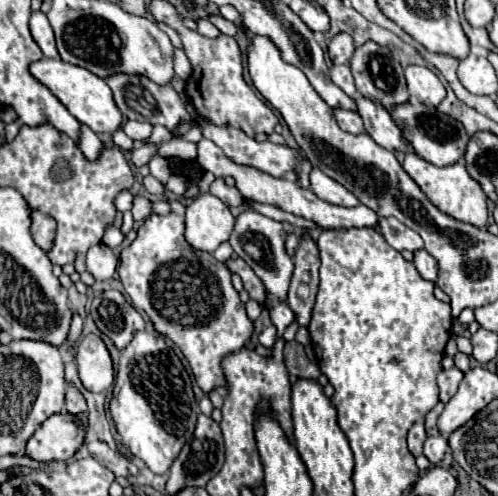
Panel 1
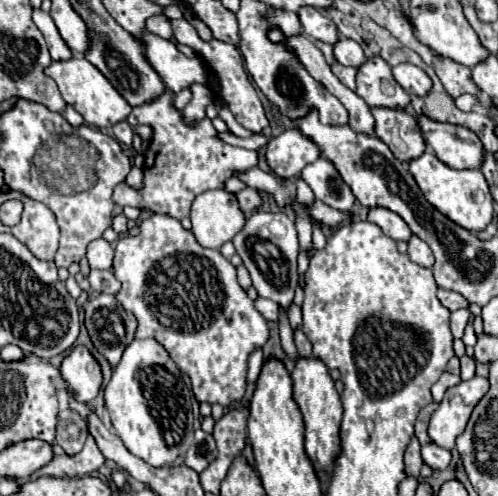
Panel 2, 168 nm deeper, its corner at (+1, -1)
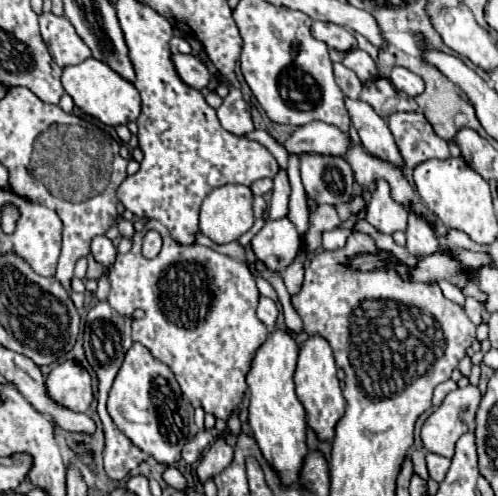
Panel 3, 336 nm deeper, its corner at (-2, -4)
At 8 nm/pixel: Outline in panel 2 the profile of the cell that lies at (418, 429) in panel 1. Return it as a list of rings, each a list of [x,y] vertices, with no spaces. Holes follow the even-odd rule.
[[[416,435],[412,437],[410,445],[406,447],[404,465],[406,465],[406,475],[412,475],[412,477],[418,477],[418,475],[420,475],[422,455],[420,455],[420,443],[418,443],[418,437],[416,437]]]

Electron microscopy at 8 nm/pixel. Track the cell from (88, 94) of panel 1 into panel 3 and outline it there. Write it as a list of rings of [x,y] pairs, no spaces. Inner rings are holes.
[[[87,58],[81,64],[67,66],[63,70],[61,82],[63,82],[65,92],[73,98],[75,106],[79,106],[89,116],[99,118],[107,126],[119,126],[119,124],[133,122],[141,114],[141,96],[137,88],[129,80],[123,80],[123,76],[119,76],[115,70],[111,70],[101,60]]]

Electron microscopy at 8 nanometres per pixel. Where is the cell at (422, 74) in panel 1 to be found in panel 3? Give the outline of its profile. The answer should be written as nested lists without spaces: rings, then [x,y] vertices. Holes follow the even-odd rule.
[[[395,66],[395,68],[391,70],[389,80],[391,80],[391,84],[393,84],[397,90],[401,90],[401,92],[405,92],[405,94],[409,94],[409,96],[417,96],[417,94],[421,94],[421,92],[425,90],[423,80],[421,80],[417,74],[413,74],[411,70],[401,68],[401,66]]]

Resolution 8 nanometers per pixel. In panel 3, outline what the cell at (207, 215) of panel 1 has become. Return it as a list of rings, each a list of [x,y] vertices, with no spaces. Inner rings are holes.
[[[225,184],[201,204],[201,232],[217,244],[233,242],[253,226],[253,192],[243,184]]]

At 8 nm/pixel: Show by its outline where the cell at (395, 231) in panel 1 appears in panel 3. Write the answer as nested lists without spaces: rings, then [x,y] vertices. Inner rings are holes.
[[[377,180],[367,204],[367,220],[381,232],[393,234],[407,228],[407,210],[393,200],[387,180]]]

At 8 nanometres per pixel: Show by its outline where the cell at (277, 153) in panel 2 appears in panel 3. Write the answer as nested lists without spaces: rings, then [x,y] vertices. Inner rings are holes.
[[[311,122],[301,128],[285,142],[285,148],[291,154],[329,154],[329,156],[345,156],[347,148],[351,144],[351,138],[347,132],[323,124],[323,122]]]

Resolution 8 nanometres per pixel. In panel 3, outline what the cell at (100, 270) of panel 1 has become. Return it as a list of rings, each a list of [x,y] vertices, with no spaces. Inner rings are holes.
[[[97,236],[93,242],[91,242],[91,254],[95,256],[95,260],[103,266],[111,266],[115,262],[115,256],[117,256],[117,250],[113,246],[113,242],[107,238],[107,236]]]

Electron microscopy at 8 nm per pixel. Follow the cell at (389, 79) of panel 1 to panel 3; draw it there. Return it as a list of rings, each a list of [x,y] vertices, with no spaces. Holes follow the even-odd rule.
[[[377,78],[373,82],[363,84],[361,100],[367,102],[383,120],[387,120],[393,112],[417,112],[419,106],[411,96],[393,88],[393,84],[385,78]]]

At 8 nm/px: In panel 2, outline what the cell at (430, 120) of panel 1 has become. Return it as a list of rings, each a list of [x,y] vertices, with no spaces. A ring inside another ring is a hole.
[[[418,115],[418,129],[434,155],[452,169],[478,169],[482,165],[482,143],[470,129],[452,123],[432,121]]]

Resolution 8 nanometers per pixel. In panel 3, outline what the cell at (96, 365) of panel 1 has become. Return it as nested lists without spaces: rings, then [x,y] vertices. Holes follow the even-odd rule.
[[[65,360],[55,366],[45,380],[47,396],[51,396],[51,400],[63,408],[71,408],[73,412],[87,412],[93,400],[91,376],[77,362]]]

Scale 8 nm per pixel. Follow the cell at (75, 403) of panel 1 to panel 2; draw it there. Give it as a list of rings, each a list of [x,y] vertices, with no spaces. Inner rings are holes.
[[[70,407],[62,409],[58,415],[56,445],[66,453],[78,453],[84,447],[86,437],[88,437],[88,425],[80,417],[80,413]]]

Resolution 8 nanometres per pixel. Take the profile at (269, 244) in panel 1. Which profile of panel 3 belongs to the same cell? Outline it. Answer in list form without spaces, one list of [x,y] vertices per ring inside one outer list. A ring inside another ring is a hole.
[[[289,218],[267,220],[251,240],[255,258],[263,260],[269,270],[283,272],[297,256],[299,234]]]

